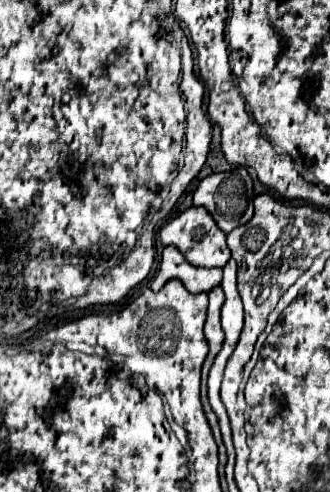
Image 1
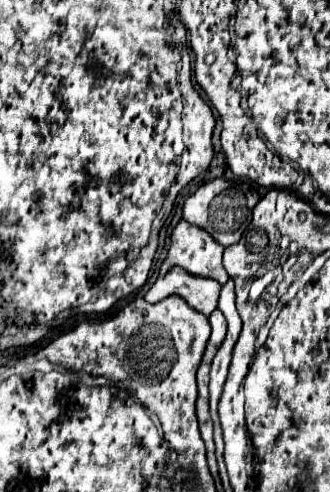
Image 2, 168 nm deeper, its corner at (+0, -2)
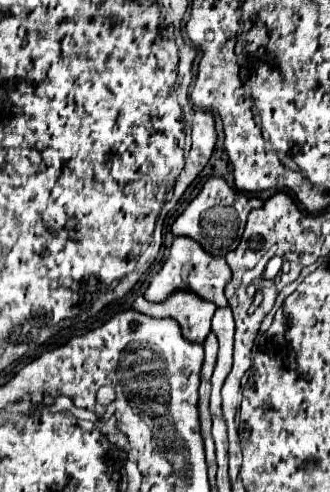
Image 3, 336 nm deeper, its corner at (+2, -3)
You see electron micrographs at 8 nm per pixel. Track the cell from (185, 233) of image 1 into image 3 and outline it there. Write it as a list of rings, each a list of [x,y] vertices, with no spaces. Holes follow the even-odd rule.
[[[174,237],[172,247],[170,247],[170,257],[166,259],[162,271],[148,285],[146,297],[150,301],[164,301],[164,297],[168,297],[168,293],[172,293],[176,289],[188,289],[208,301],[214,301],[218,307],[224,307],[228,303],[228,299],[224,295],[224,285],[226,285],[228,277],[230,277],[230,269],[222,255],[218,257],[218,255],[208,253],[192,237]]]

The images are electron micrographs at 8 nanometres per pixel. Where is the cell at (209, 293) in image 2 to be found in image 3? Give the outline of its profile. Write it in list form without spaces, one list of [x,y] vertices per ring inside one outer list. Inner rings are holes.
[[[178,289],[170,293],[160,303],[152,303],[144,295],[140,295],[132,307],[150,317],[176,319],[182,327],[184,337],[190,341],[198,341],[198,343],[202,343],[206,335],[210,333],[212,313],[216,311],[216,305],[212,305],[212,301],[204,301],[202,297],[186,289]]]

